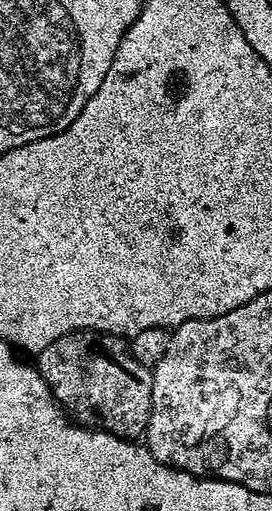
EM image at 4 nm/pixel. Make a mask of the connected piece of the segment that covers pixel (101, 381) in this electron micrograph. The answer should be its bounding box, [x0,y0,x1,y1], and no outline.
[37,332,152,442]

